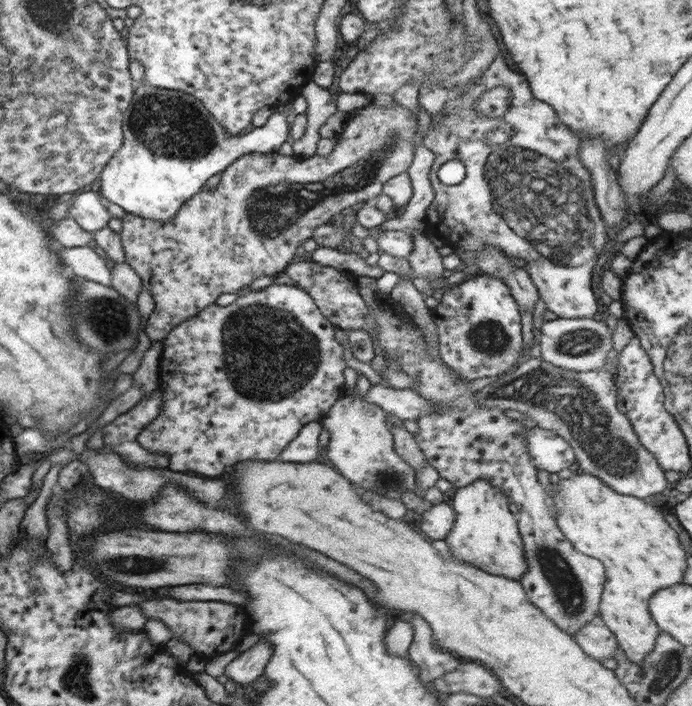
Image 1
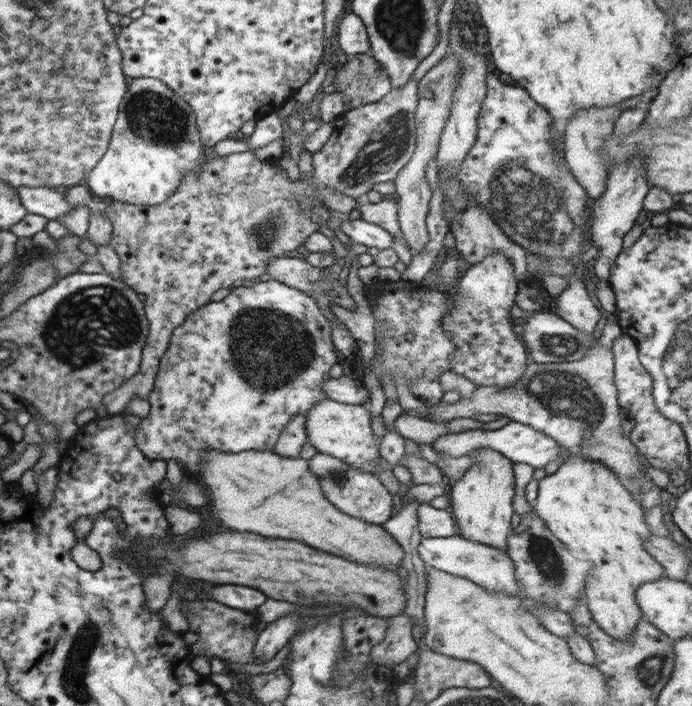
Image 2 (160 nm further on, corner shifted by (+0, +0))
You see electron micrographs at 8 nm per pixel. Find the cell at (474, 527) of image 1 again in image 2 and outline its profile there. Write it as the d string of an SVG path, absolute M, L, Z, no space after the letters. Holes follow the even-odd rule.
M479 448L471 451L475 463L461 476L460 480L449 483L450 511L459 528L462 538L492 546L492 548L508 550L507 536L512 530L510 519L514 516L512 498L514 498L514 464L501 452L491 448Z

